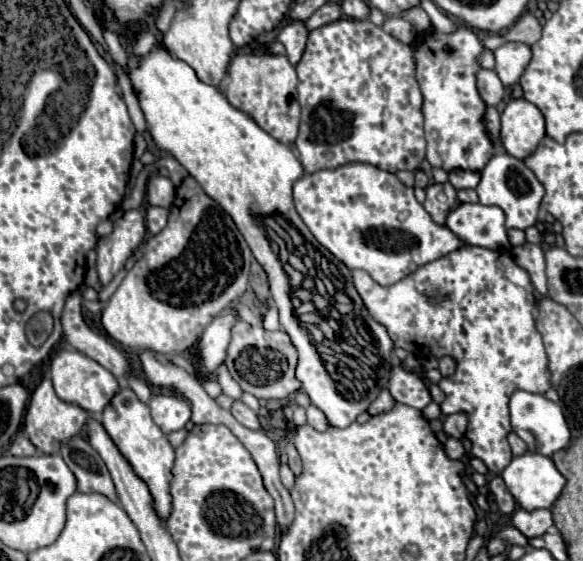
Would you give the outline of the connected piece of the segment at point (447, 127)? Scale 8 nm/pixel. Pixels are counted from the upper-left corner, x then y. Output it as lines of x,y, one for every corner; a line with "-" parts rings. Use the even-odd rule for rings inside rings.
457,26
451,34
443,34
439,30
427,32
417,36
417,44
413,46
413,56
415,56
415,72
417,72
417,82
423,94
423,118
425,118
425,140
427,140
427,162
435,168
443,170
471,170
479,172
495,154
497,146
491,140
491,136
485,130
483,124
483,114
485,114
485,102
479,96
477,84
475,84
475,74
481,70
479,66
479,56
483,54
485,46
479,40
477,32
467,28
467,26

